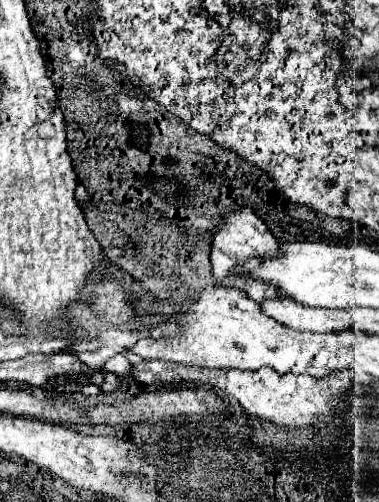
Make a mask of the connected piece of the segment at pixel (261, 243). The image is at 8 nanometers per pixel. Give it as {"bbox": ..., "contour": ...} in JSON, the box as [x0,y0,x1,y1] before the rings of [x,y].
{"bbox":[211,207,281,303],"contour":[[[239,207],[235,211],[221,213],[221,217],[223,217],[223,221],[219,223],[219,229],[213,235],[213,249],[211,249],[211,265],[213,265],[215,277],[221,283],[227,283],[231,287],[243,289],[257,303],[261,303],[263,299],[277,299],[277,297],[281,297],[271,285],[255,281],[255,279],[247,279],[247,277],[239,279],[239,277],[231,275],[231,271],[229,271],[231,267],[241,265],[243,261],[247,261],[247,257],[253,257],[253,255],[271,257],[271,255],[275,255],[275,251],[279,249],[279,241],[271,235],[271,231],[263,225],[263,221],[251,209],[247,209],[247,207]]]}

